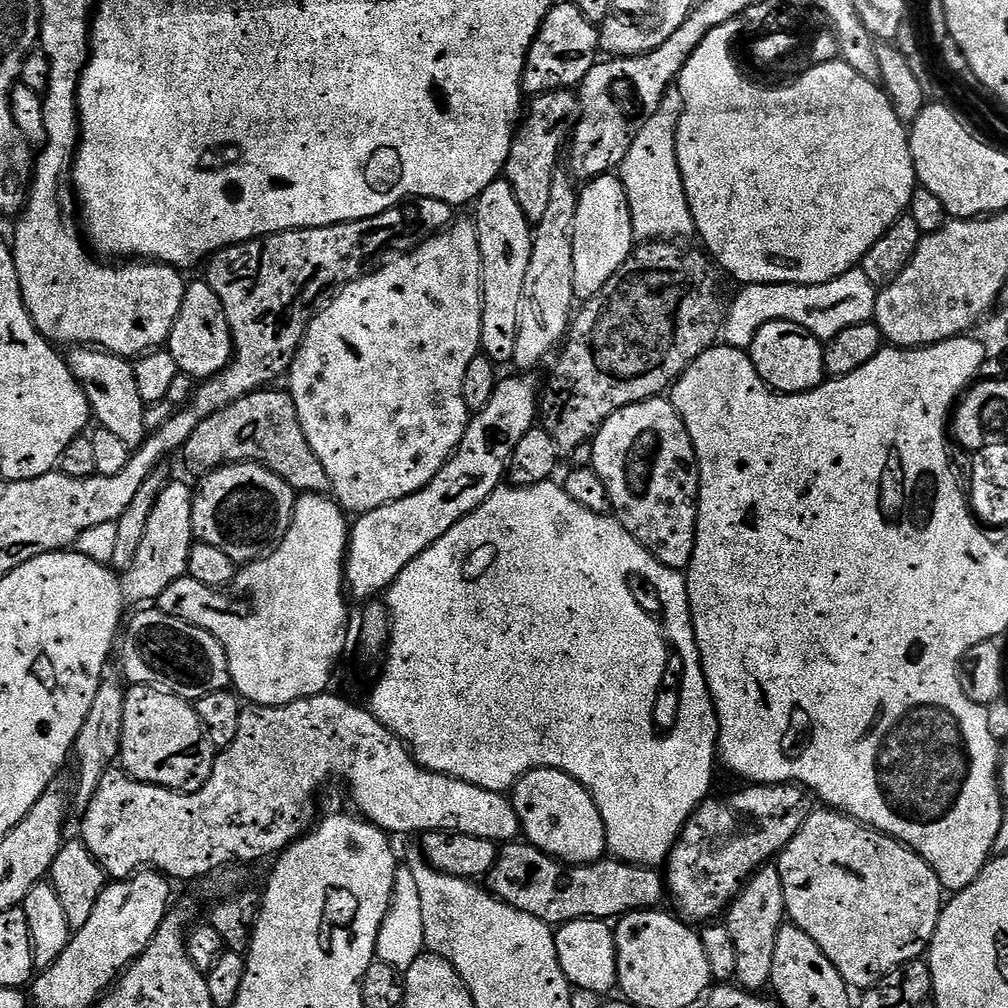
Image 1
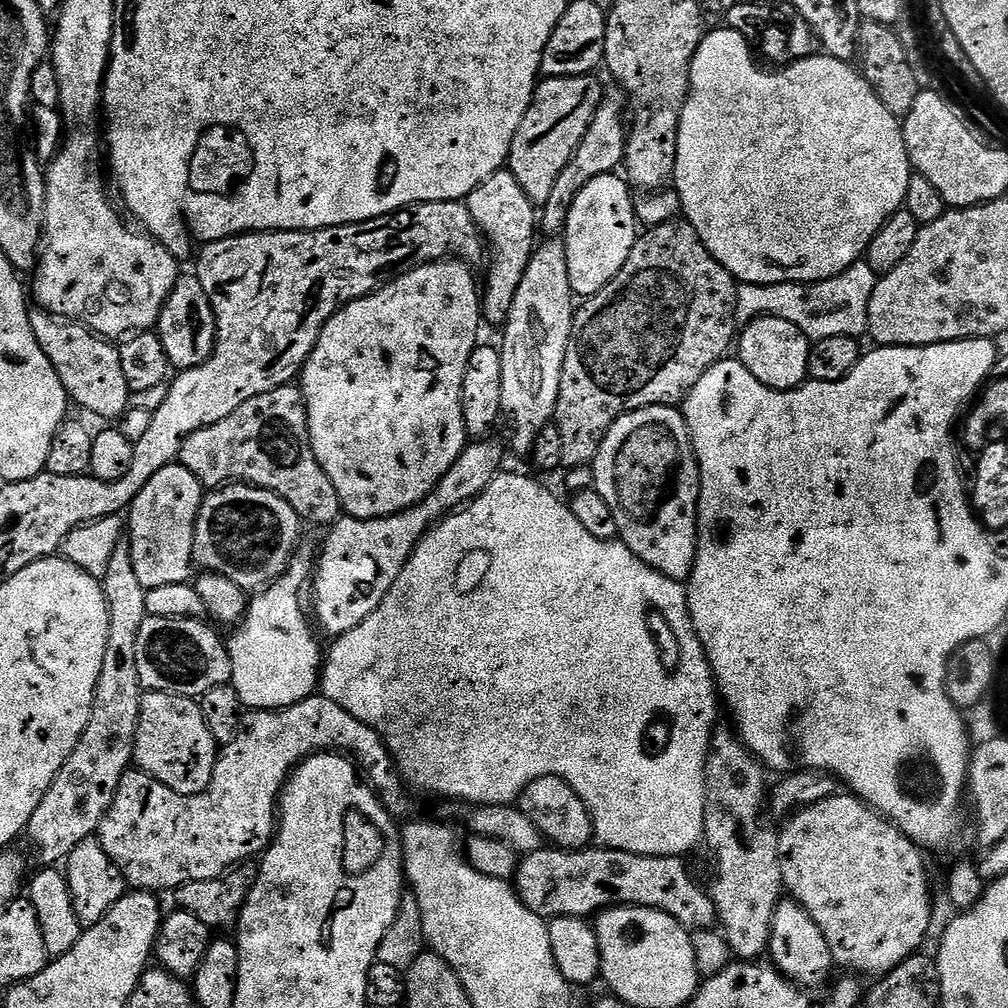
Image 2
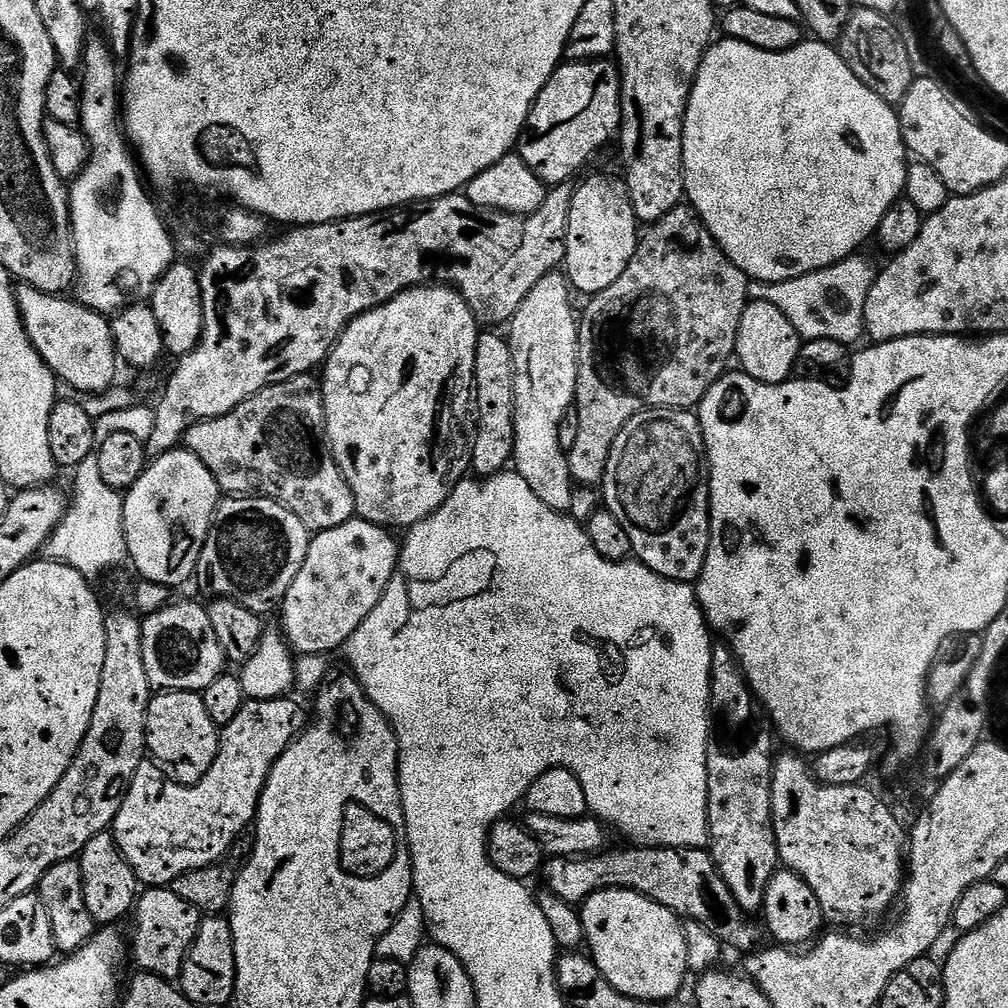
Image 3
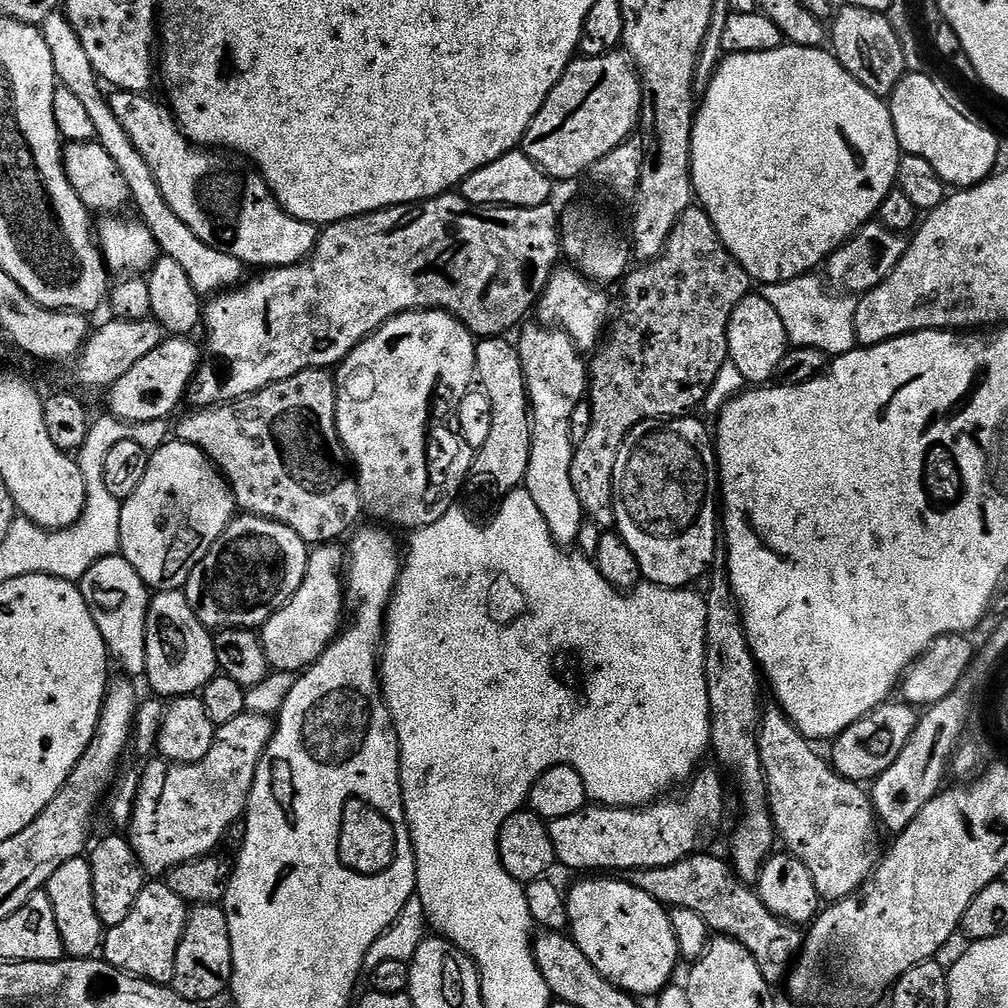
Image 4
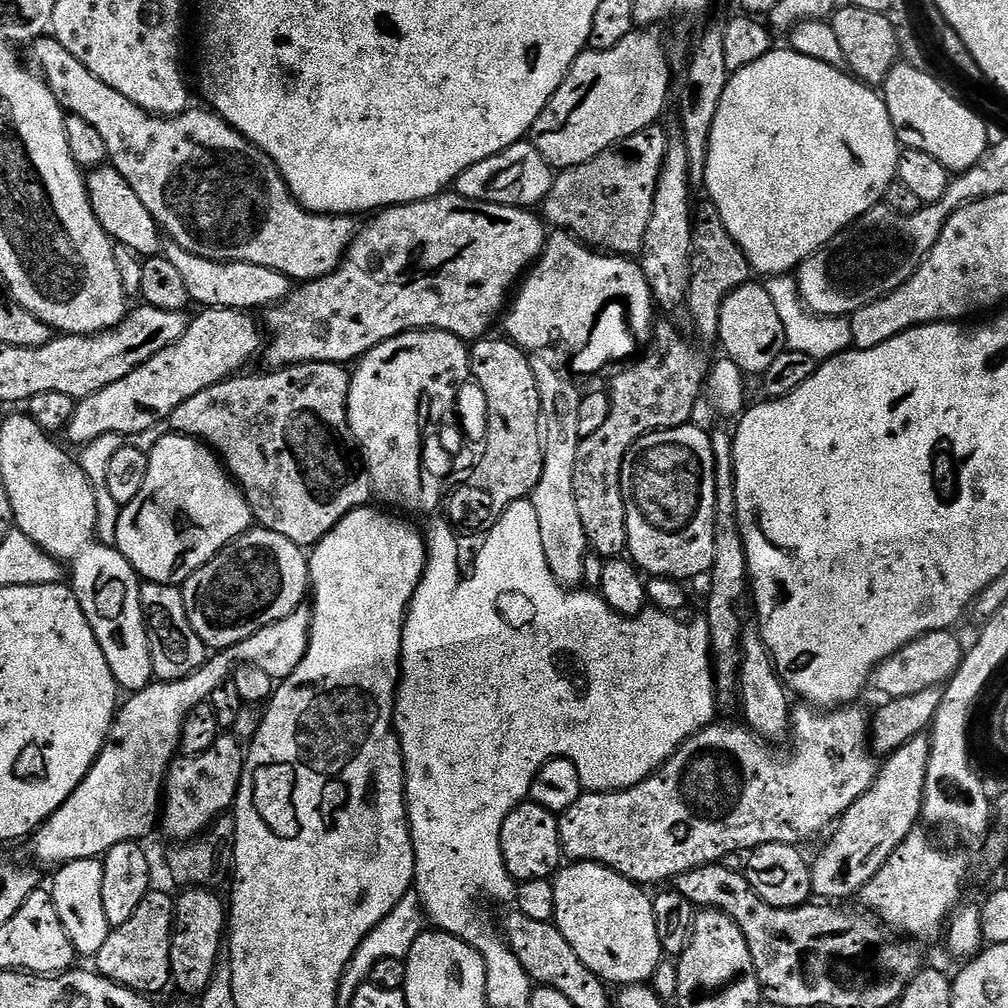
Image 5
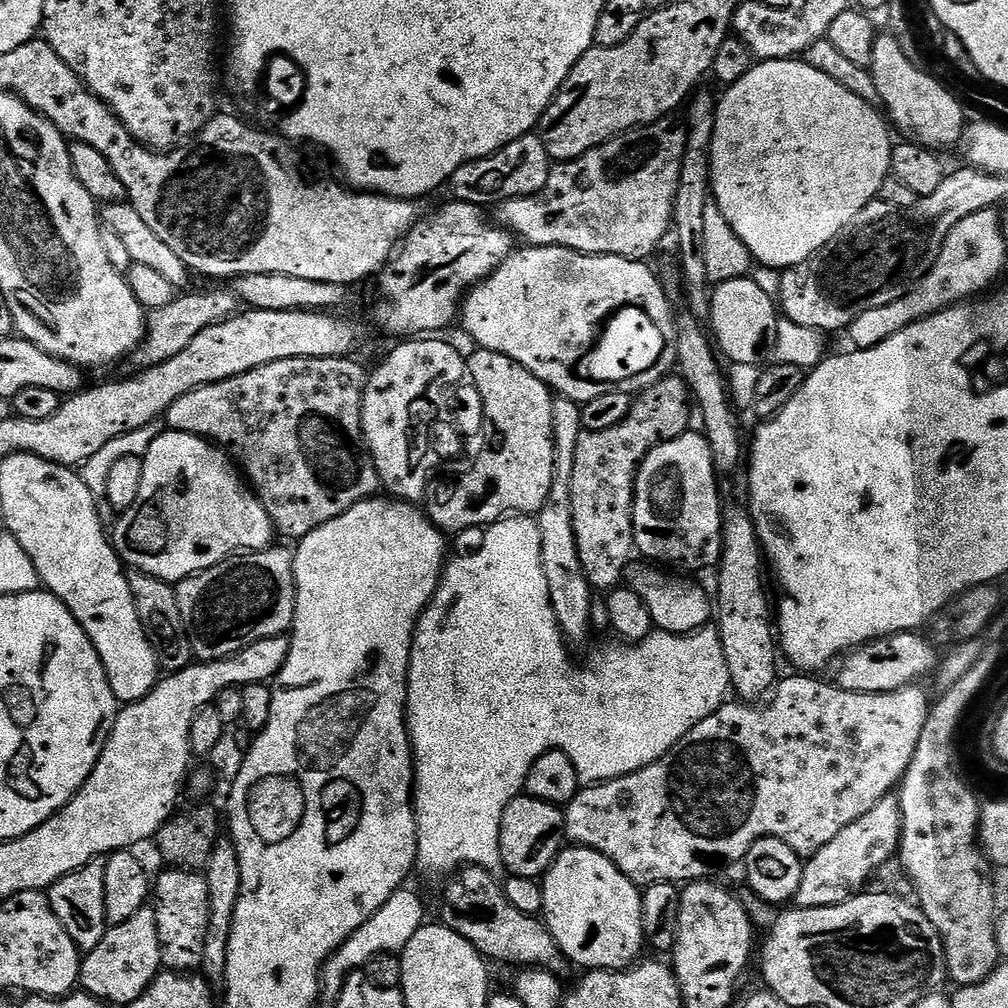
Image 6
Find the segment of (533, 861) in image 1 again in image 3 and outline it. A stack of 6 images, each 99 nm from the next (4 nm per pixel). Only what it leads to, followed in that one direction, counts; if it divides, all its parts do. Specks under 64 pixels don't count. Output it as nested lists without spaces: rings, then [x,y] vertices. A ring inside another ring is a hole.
[[[663,846],[627,847],[621,852],[605,850],[597,852],[594,856],[575,856],[574,858],[553,856],[545,859],[542,869],[543,887],[547,891],[553,892],[558,898],[562,898],[562,902],[573,906],[583,904],[586,898],[607,888],[625,888],[658,902],[658,906],[666,906],[666,910],[679,916],[681,921],[693,920],[706,926],[706,930],[710,930],[710,934],[717,936],[725,949],[733,948],[736,952],[748,954],[761,947],[761,925],[757,921],[756,925],[752,921],[755,919],[749,913],[743,912],[738,906],[738,902],[734,902],[734,894],[730,894],[730,886],[726,886],[718,866],[712,860],[711,851],[702,848],[666,848]]]

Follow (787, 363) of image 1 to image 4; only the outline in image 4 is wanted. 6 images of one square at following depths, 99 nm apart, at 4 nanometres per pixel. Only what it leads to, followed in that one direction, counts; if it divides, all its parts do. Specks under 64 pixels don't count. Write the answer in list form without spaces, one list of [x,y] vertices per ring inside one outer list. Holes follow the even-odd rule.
[[[750,294],[738,302],[728,327],[728,359],[742,379],[749,380],[752,386],[767,385],[775,377],[778,362],[782,362],[789,347],[786,326],[782,326],[778,310],[774,310],[766,298],[761,294]]]

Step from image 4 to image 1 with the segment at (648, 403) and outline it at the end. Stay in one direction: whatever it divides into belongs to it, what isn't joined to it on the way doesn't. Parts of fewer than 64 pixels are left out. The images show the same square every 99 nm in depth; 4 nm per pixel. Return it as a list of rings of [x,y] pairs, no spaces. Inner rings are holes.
[[[644,242],[639,246],[633,247],[631,256],[618,270],[618,274],[614,274],[614,278],[610,278],[610,282],[606,286],[602,286],[602,290],[593,300],[587,301],[581,307],[584,308],[581,312],[579,309],[575,313],[574,319],[571,321],[566,333],[566,339],[563,341],[562,351],[555,357],[555,360],[557,359],[556,369],[553,370],[552,377],[548,380],[548,385],[543,385],[542,395],[539,397],[538,403],[539,423],[548,431],[550,438],[554,438],[554,442],[560,448],[561,453],[569,454],[575,447],[589,443],[592,437],[598,434],[598,430],[606,422],[606,418],[610,418],[610,414],[622,410],[622,406],[630,406],[643,400],[663,397],[671,389],[672,385],[675,384],[676,379],[706,349],[713,347],[717,343],[718,337],[722,332],[726,313],[725,305],[720,305],[720,284],[716,281],[717,265],[703,251],[700,251],[700,253],[695,252],[692,248],[680,249],[680,246],[676,242]]]

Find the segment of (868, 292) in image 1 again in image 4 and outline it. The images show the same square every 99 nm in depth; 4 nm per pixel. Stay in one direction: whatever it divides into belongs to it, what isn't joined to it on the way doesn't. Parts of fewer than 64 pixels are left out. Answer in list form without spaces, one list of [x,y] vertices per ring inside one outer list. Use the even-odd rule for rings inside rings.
[[[816,274],[799,276],[786,282],[765,284],[760,294],[770,302],[770,306],[774,306],[774,310],[778,310],[778,318],[782,318],[782,326],[786,326],[789,345],[822,350],[835,358],[857,347],[854,326],[856,300],[848,294],[837,294],[821,277],[820,280]]]

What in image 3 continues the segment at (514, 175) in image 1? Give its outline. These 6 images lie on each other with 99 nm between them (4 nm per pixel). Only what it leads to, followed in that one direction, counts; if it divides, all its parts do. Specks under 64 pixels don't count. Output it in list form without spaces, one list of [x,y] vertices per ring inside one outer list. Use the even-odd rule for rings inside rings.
[[[611,59],[603,60],[581,60],[579,62],[564,62],[557,68],[555,74],[550,78],[550,82],[546,82],[546,86],[542,90],[542,94],[538,94],[538,98],[534,102],[534,106],[528,115],[528,121],[524,127],[524,134],[520,137],[518,145],[518,155],[522,158],[522,162],[526,162],[526,166],[530,166],[530,170],[534,170],[536,175],[546,186],[555,186],[558,184],[569,183],[579,168],[584,168],[608,143],[617,139],[620,130],[620,115],[622,114],[622,106],[620,105],[620,70],[619,67]]]

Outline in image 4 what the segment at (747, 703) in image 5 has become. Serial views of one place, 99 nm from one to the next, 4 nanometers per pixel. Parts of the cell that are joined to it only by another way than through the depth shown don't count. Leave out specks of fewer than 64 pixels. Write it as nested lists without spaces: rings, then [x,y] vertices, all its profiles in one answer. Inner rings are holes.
[[[770,710],[764,712],[764,720],[760,723],[760,737],[758,738],[758,748],[760,750],[760,757],[762,758],[762,766],[764,767],[764,778],[768,781],[768,807],[772,813],[772,823],[776,829],[776,835],[785,844],[787,851],[791,855],[796,856],[802,862],[802,866],[806,866],[806,870],[810,870],[810,878],[814,878],[814,886],[818,890],[821,901],[835,902],[846,898],[850,894],[854,894],[863,886],[864,883],[871,876],[872,871],[876,869],[878,857],[881,855],[882,847],[876,841],[876,828],[878,829],[878,821],[876,819],[876,812],[872,809],[871,795],[861,785],[855,784],[853,780],[844,780],[837,774],[835,768],[827,759],[824,760],[815,752],[813,741],[806,739],[798,729],[792,725],[792,721],[784,715],[783,711]]]

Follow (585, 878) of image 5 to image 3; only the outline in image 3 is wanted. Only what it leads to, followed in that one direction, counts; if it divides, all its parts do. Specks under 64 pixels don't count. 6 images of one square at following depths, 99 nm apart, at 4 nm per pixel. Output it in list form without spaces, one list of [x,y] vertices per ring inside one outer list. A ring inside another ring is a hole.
[[[607,888],[601,892],[596,892],[590,898],[586,898],[583,904],[579,905],[580,921],[584,927],[584,938],[586,941],[587,951],[590,953],[590,959],[593,964],[598,966],[598,970],[606,978],[606,982],[610,986],[614,986],[624,996],[629,996],[635,1000],[651,1000],[659,1002],[659,1000],[668,1000],[671,996],[676,996],[680,992],[680,987],[684,984],[684,979],[690,976],[688,967],[686,966],[686,938],[684,937],[684,925],[679,916],[675,916],[670,910],[666,910],[666,906],[658,906],[658,902],[654,902],[650,898],[646,898],[637,892],[631,892],[625,888]]]

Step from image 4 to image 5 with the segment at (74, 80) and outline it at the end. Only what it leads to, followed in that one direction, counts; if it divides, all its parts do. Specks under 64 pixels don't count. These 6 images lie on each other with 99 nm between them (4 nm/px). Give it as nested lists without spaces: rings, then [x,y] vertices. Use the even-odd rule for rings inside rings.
[[[168,242],[163,245],[162,255],[178,270],[186,285],[186,294],[193,305],[201,309],[233,308],[239,312],[248,312],[252,308],[267,309],[273,304],[287,298],[294,284],[286,274],[278,270],[270,270],[266,266],[254,266],[250,262],[230,262],[229,260],[211,260],[198,254],[190,254],[176,243]]]

